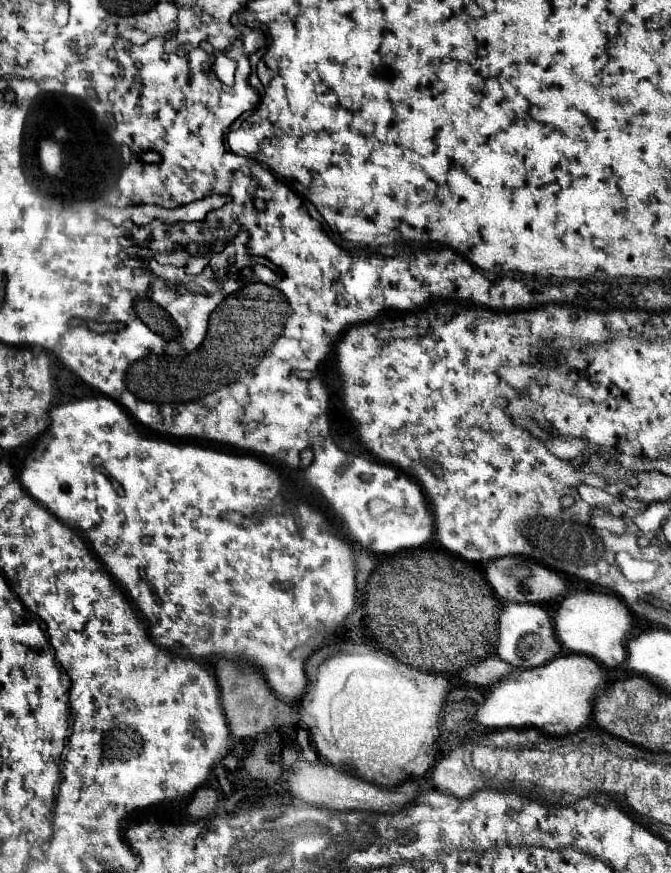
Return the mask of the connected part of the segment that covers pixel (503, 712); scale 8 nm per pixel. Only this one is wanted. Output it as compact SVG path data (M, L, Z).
M586 655L556 657L534 669L516 669L506 679L490 687L490 695L478 707L474 721L486 729L526 729L560 725L566 733L576 733L592 715L592 701L604 685L604 669Z

